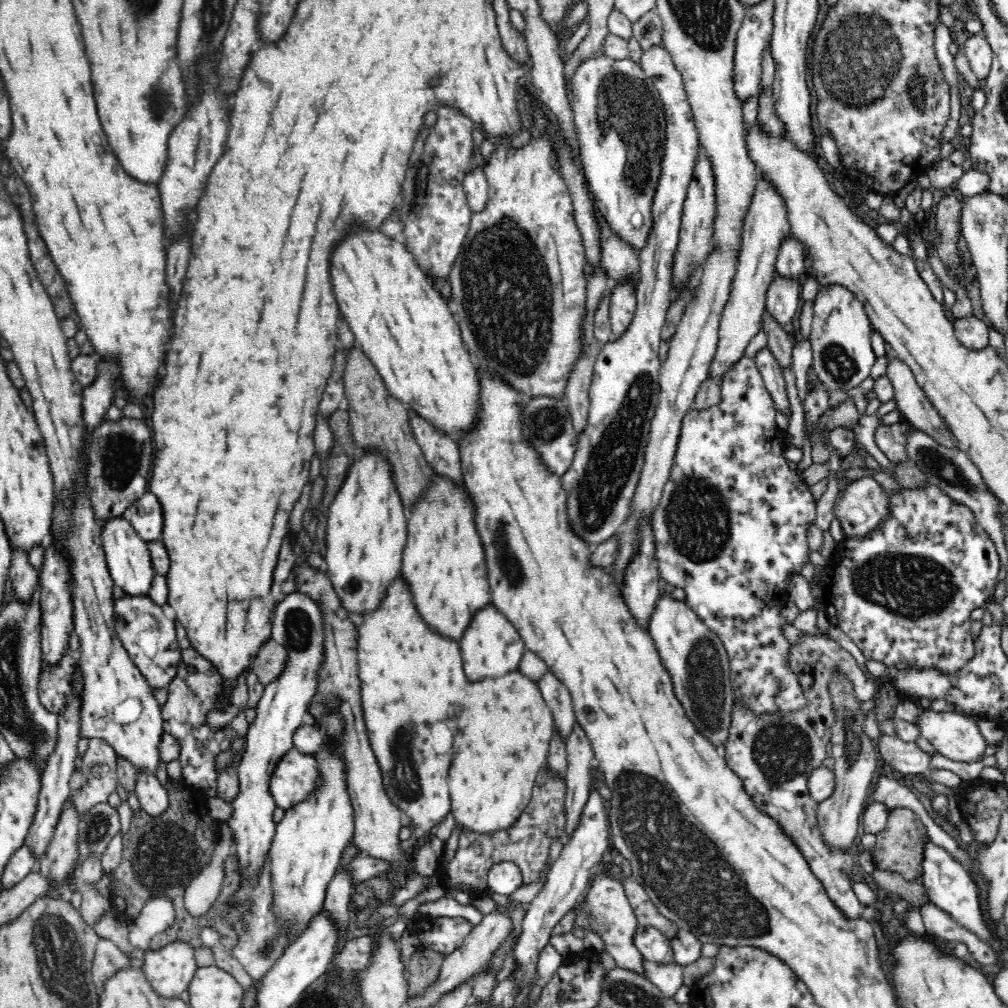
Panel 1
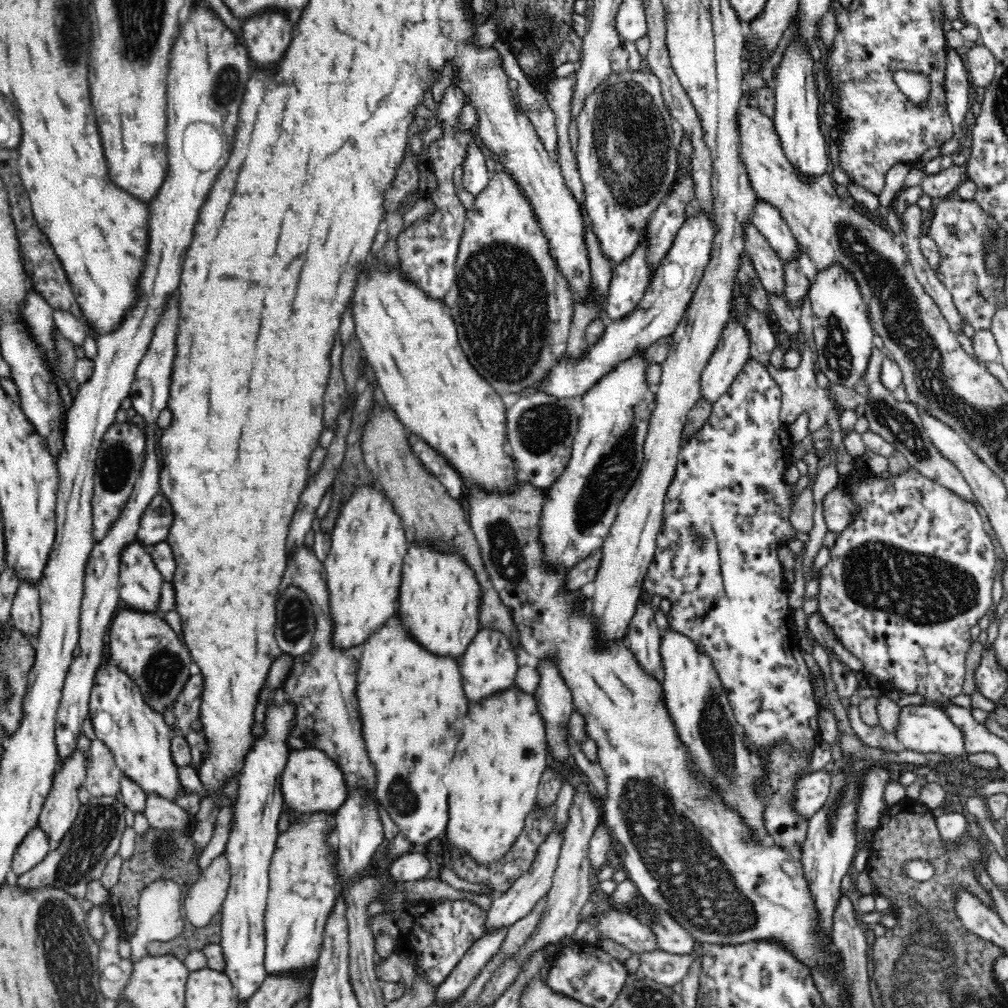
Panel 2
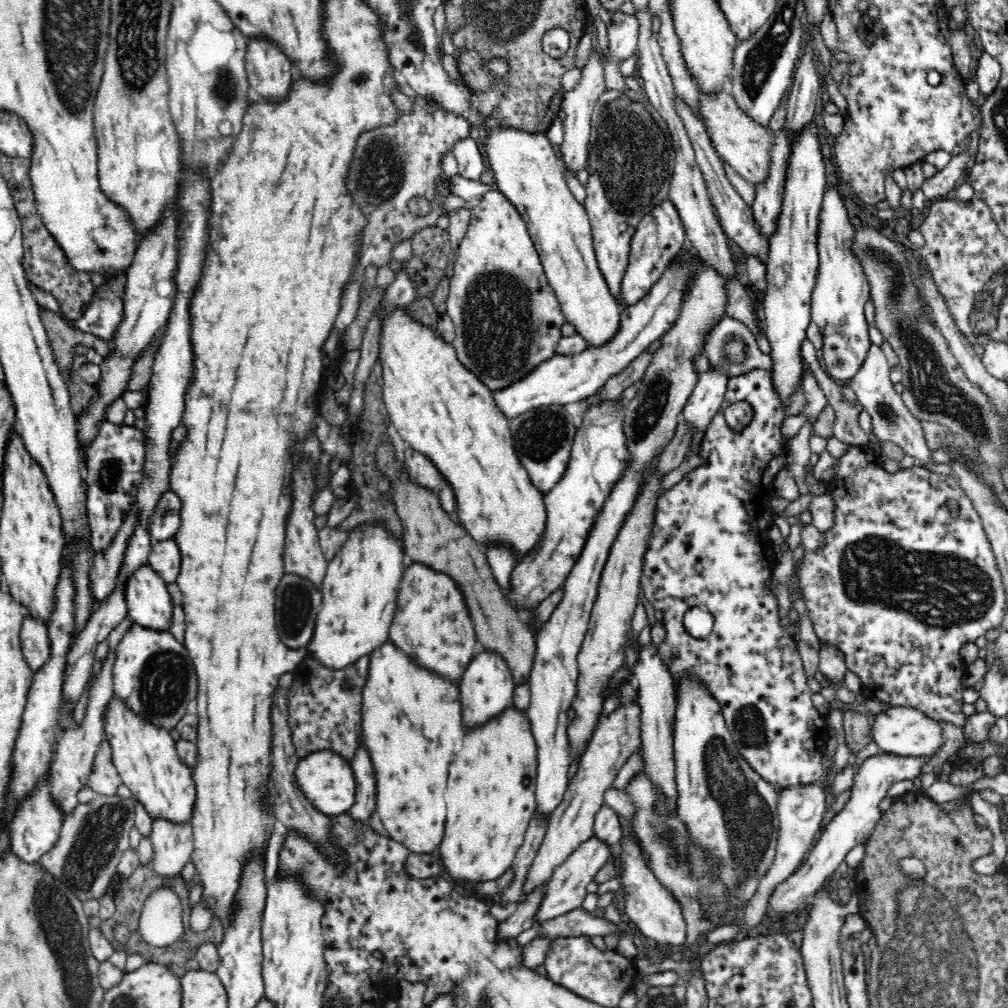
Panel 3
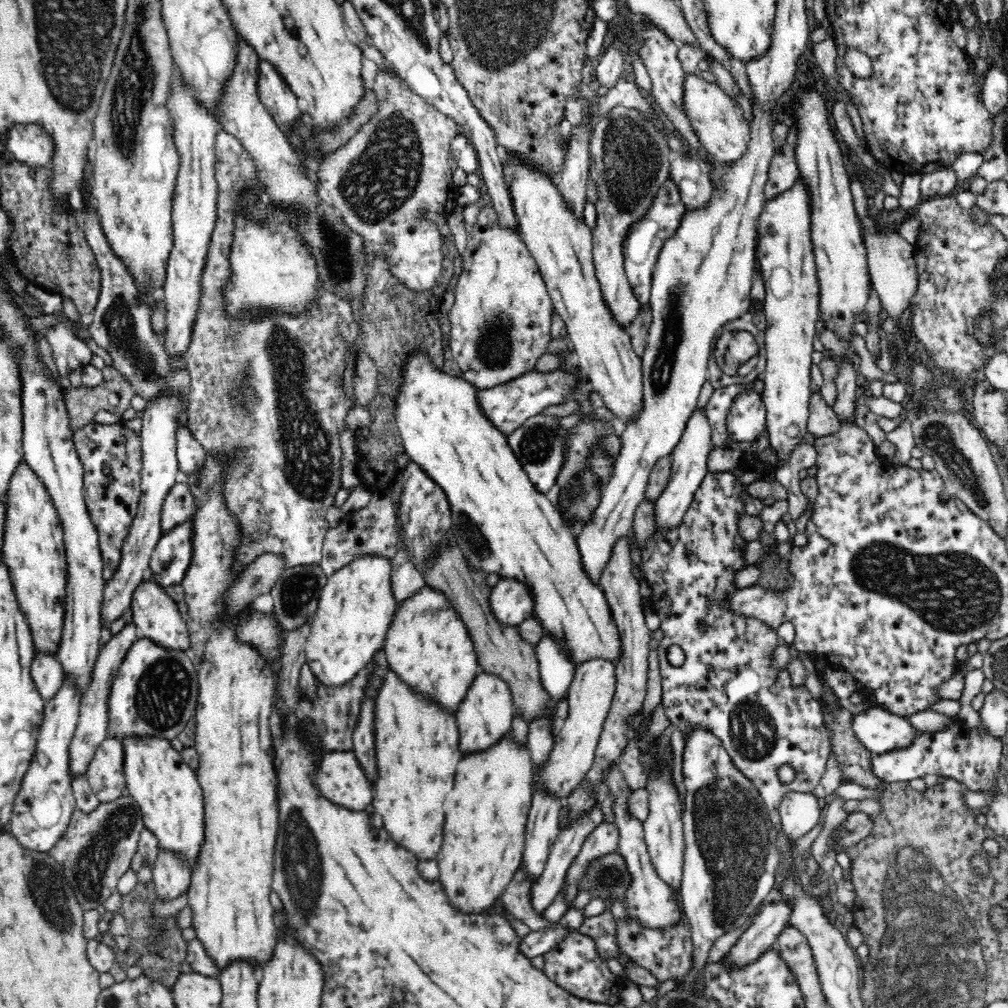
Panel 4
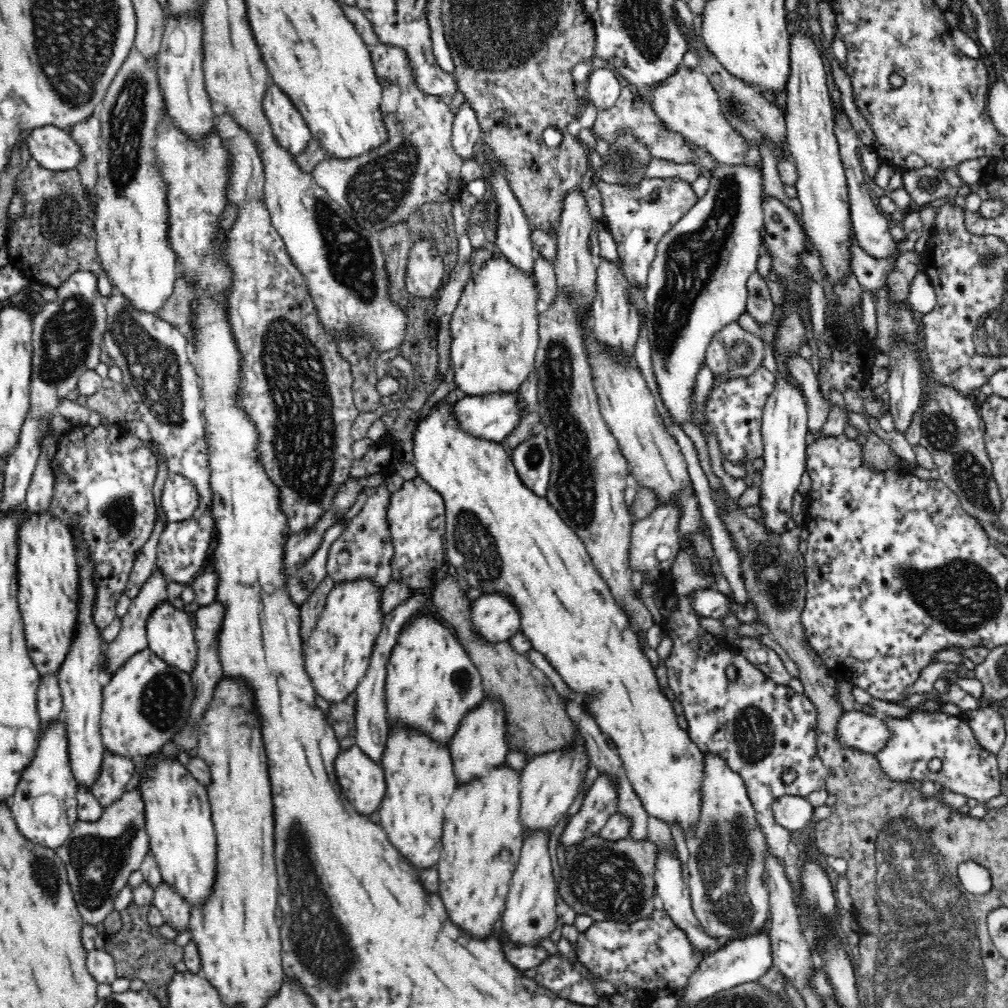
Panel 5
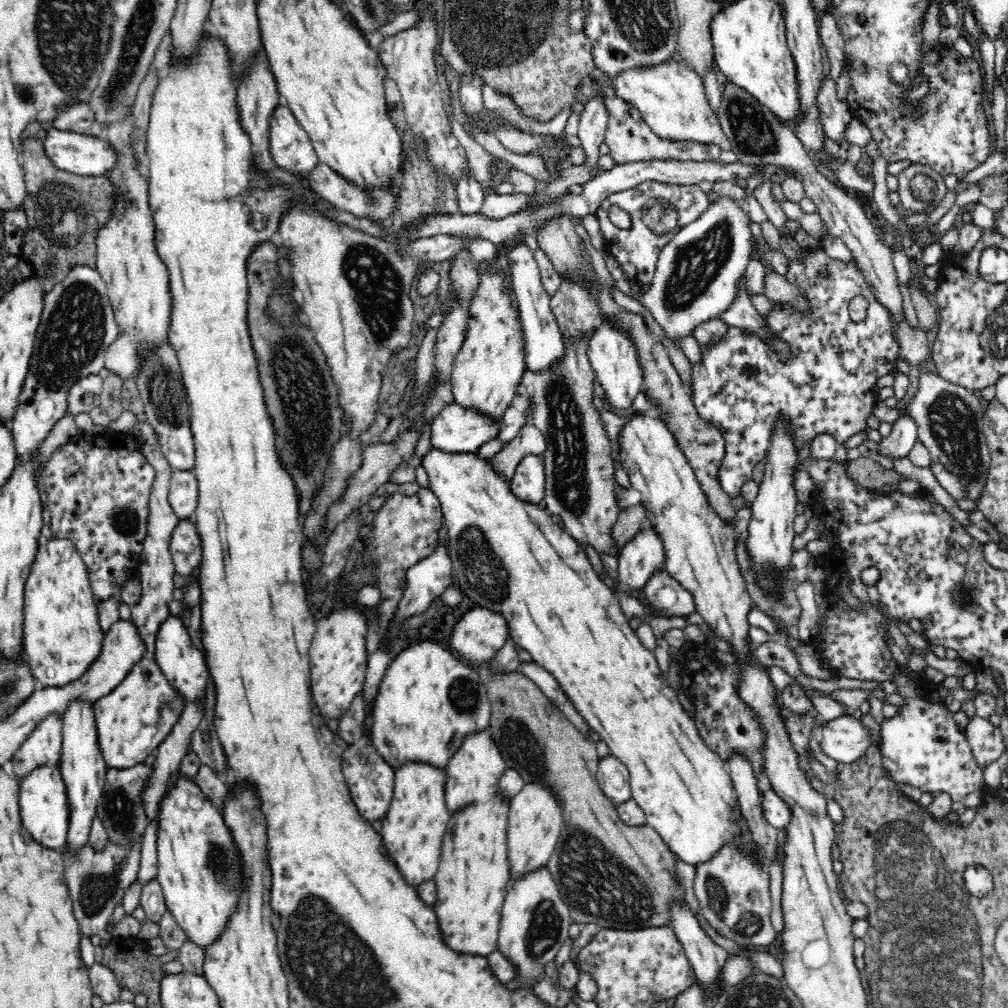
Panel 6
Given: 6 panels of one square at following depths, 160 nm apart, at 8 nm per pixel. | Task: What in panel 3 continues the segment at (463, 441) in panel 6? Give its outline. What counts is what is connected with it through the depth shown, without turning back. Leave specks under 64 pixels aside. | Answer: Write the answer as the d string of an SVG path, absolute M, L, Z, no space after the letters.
M688 241L684 242L652 288L640 300L622 309L619 327L607 341L577 353L556 353L551 359L538 364L520 382L503 391L495 391L496 403L502 412L511 419L531 408L570 404L598 394L608 380L648 350L652 342L666 336L680 321L684 300L702 267L700 253Z

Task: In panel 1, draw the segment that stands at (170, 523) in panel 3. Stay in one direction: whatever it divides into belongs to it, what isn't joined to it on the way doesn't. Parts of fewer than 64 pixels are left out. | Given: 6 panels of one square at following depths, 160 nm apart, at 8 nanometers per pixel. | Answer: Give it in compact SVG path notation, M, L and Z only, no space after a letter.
M148 490L131 507L122 514L136 533L146 542L160 541L163 528L164 516L162 507L157 496Z

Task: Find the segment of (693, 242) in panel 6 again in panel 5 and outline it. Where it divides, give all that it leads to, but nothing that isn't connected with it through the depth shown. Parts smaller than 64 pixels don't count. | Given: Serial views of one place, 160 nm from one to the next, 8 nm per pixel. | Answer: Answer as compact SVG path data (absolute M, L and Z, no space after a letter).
M722 164L714 166L710 172L709 187L704 193L704 196L684 213L684 216L668 231L657 244L657 252L654 260L651 262L649 273L647 276L647 284L645 285L646 297L646 312L647 312L647 326L648 328L648 342L650 342L650 352L652 353L652 372L654 372L654 382L658 386L658 396L662 398L662 404L666 408L666 413L661 416L662 422L665 423L667 430L670 432L671 424L675 424L676 428L682 428L684 424L696 424L696 416L694 416L694 386L696 386L696 378L698 378L698 370L702 370L704 362L706 362L706 350L708 344L712 342L714 334L722 330L728 323L737 323L738 320L747 312L748 300L748 279L756 272L756 262L762 254L762 237L763 237L763 195L765 175L762 164Z

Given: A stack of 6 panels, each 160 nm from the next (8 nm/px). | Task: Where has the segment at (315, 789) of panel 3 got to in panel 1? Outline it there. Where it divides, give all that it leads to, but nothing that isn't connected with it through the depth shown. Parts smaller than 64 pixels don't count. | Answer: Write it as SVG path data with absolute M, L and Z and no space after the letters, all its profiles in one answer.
M290 747L269 772L268 793L279 806L286 810L304 801L315 787L317 762L312 754Z

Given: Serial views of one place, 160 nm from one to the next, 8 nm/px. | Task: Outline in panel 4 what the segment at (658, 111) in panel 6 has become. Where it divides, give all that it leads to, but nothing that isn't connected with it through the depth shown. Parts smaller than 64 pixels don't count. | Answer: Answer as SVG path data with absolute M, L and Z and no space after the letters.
M700 73L686 76L684 85L685 108L692 127L696 129L700 143L717 162L735 163L748 150L751 128L744 118L741 106L726 89Z

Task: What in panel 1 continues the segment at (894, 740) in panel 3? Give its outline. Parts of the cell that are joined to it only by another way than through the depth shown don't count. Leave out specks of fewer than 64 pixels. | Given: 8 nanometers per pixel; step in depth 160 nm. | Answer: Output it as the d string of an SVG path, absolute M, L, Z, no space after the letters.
M923 707L923 712L918 716L916 725L922 731L922 742L929 741L935 746L936 752L958 762L980 762L986 756L988 742L980 733L978 720L963 716L956 712L936 712Z

